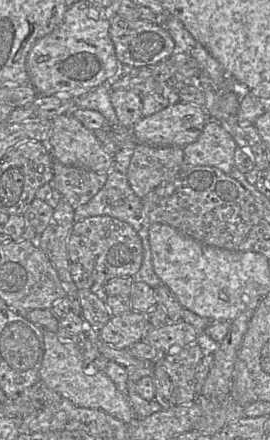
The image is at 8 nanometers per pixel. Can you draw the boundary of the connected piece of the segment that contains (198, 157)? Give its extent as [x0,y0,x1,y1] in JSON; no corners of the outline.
[181,120,237,175]

